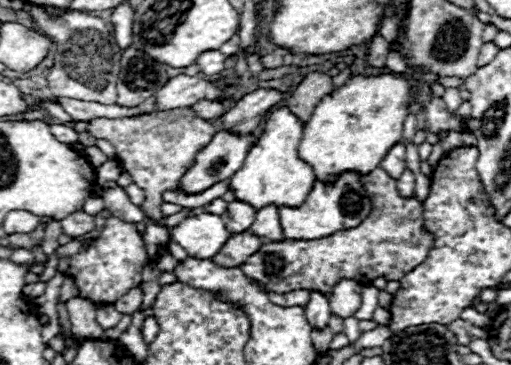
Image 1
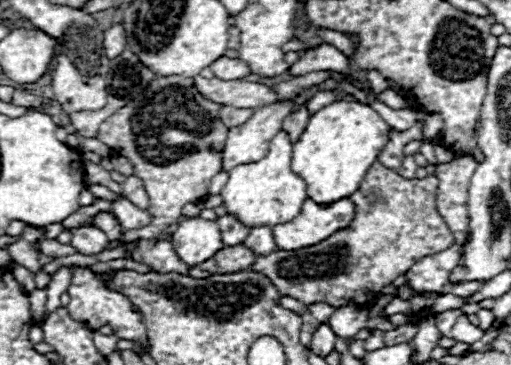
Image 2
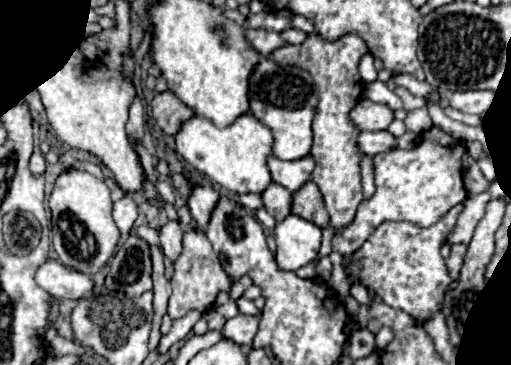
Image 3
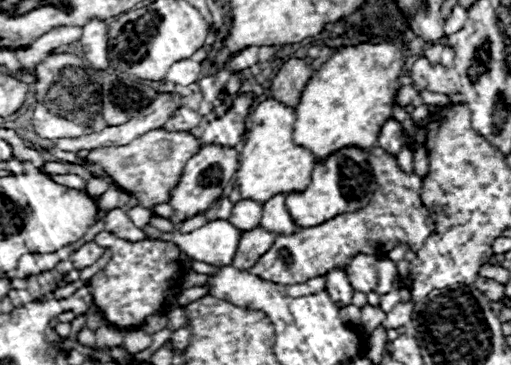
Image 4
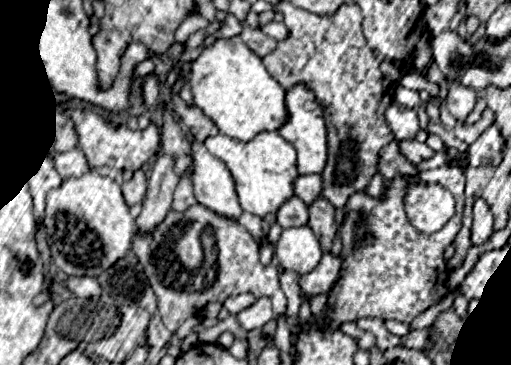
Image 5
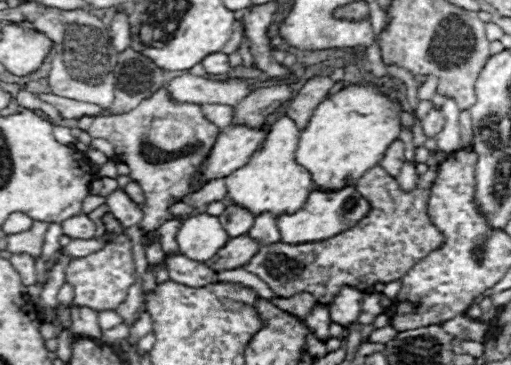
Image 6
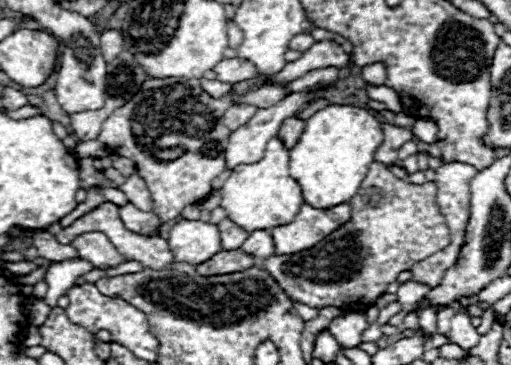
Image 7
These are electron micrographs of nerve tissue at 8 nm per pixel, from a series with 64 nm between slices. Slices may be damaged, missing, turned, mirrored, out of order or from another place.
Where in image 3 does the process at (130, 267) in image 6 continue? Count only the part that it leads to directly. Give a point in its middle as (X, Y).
(309, 336)

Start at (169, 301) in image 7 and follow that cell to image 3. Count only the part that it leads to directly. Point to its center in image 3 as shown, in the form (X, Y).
(402, 260)

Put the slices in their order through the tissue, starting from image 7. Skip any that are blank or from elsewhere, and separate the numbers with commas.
7, 2, 5, 6, 1, 4, 3

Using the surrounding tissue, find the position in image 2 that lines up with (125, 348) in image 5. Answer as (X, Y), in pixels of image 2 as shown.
(66, 91)

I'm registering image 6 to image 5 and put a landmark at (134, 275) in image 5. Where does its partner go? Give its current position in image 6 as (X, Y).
(139, 84)

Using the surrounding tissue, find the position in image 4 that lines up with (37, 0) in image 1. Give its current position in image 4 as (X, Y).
(6, 45)

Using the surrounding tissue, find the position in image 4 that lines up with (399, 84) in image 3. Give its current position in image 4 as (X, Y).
(399, 281)

